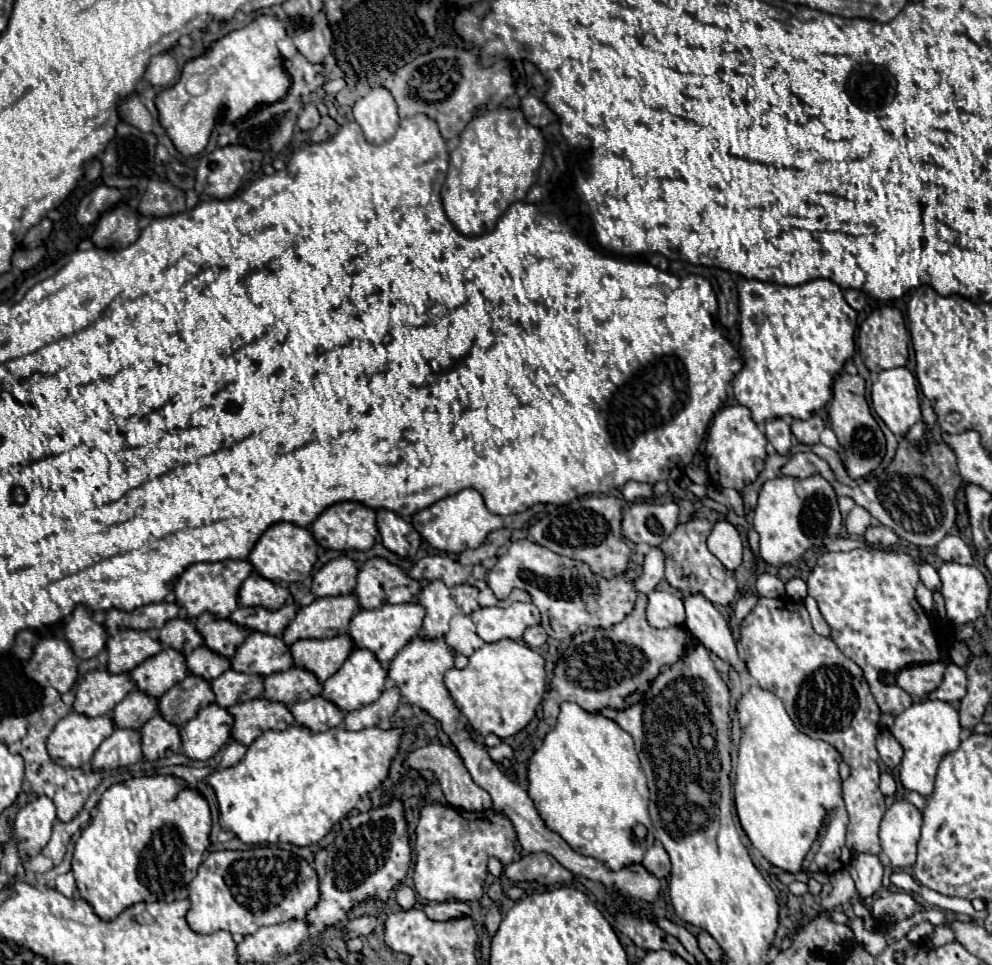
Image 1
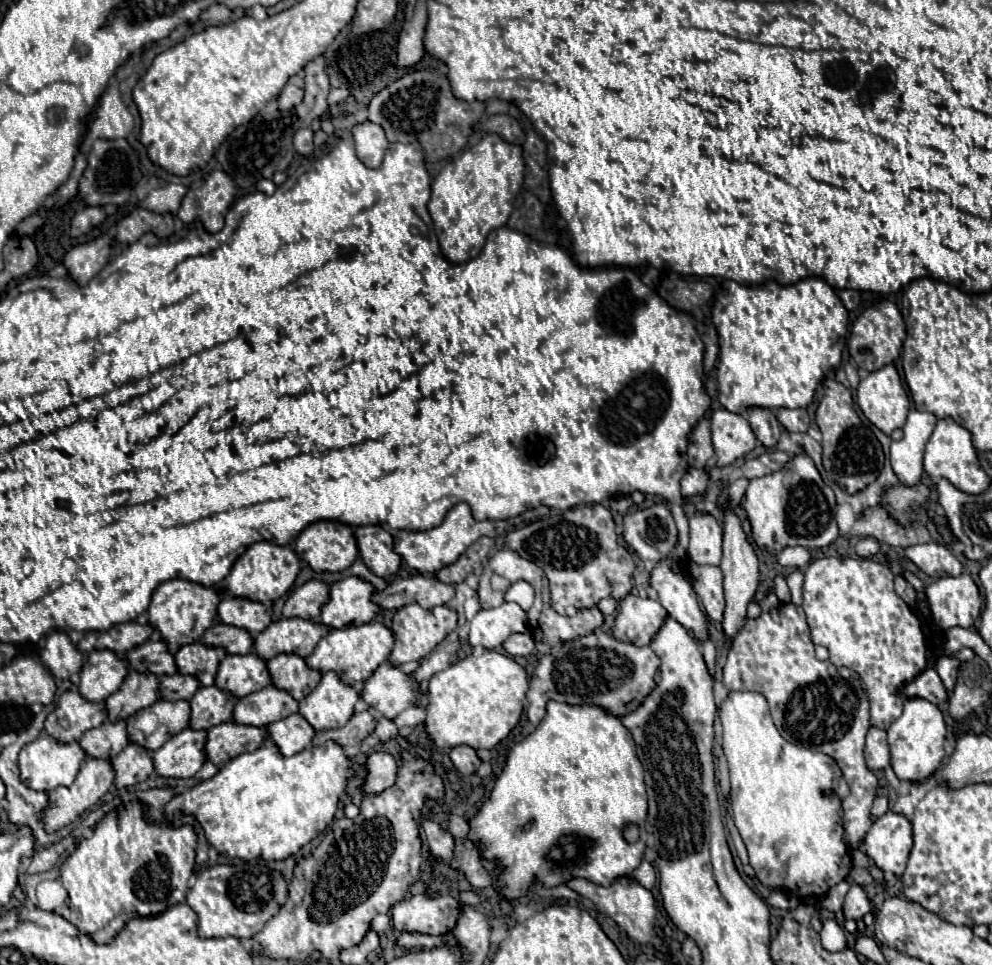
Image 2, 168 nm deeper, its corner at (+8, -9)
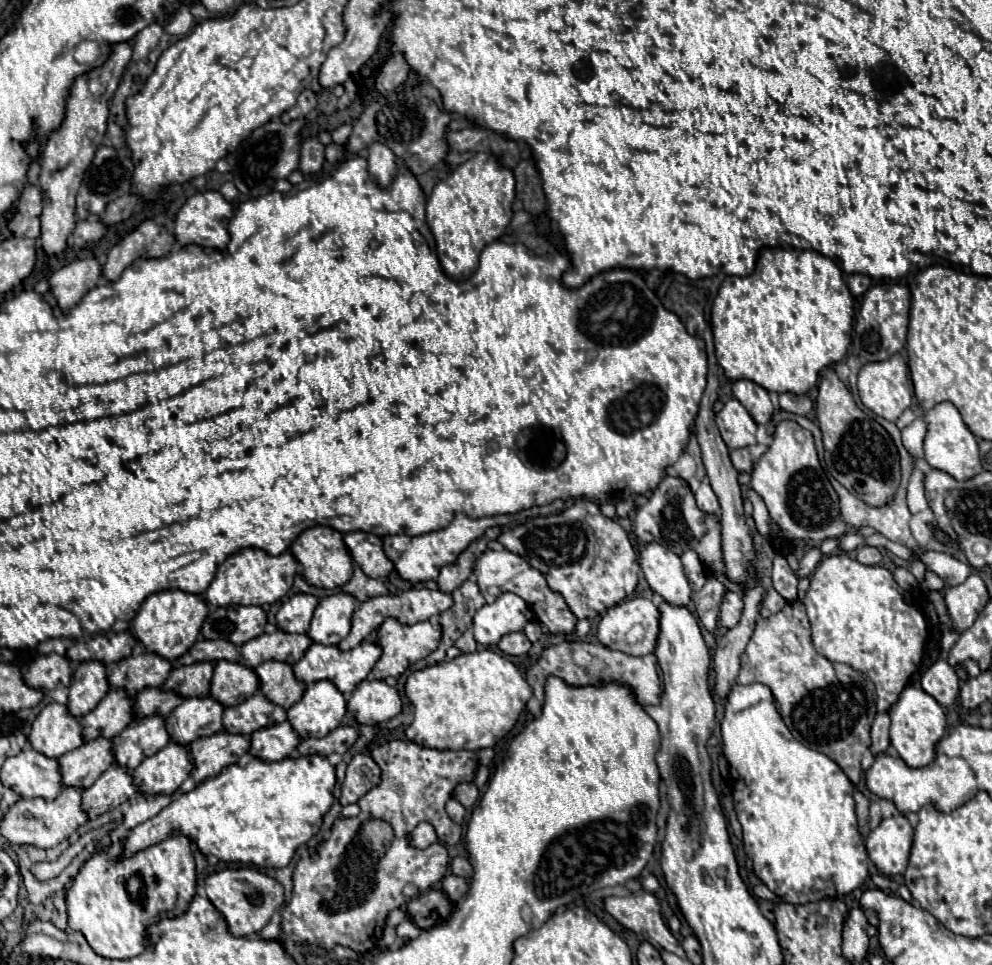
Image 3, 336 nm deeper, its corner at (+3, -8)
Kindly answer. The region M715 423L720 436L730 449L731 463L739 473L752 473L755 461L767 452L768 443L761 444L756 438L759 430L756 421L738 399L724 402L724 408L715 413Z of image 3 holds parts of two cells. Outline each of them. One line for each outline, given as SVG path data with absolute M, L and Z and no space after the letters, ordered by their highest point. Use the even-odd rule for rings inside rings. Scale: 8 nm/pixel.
M731 398L724 402L724 408L715 413L715 423L722 440L730 450L759 442L759 438L754 436L759 427L738 399Z
M761 442L754 443L752 446L730 450L731 463L737 472L752 473L755 461L759 460L759 457L766 453L769 447L768 443L761 444Z

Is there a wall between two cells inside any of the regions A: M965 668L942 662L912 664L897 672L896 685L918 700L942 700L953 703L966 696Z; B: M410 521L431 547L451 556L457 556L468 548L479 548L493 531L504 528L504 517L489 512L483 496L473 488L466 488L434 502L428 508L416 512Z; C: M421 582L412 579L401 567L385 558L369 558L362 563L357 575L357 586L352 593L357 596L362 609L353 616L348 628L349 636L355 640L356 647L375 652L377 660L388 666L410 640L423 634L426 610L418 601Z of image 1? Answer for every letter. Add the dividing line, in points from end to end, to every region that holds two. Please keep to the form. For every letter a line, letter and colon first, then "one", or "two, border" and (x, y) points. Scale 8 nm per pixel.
A: two, border (946, 665), (938, 685), (920, 699)
B: one
C: two, border (417, 601), (383, 603), (378, 607), (361, 609)

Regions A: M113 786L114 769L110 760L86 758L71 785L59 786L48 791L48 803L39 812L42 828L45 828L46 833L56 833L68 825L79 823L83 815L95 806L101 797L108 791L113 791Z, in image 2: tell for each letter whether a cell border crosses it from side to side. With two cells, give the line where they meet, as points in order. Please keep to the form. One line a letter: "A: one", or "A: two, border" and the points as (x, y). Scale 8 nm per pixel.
A: one

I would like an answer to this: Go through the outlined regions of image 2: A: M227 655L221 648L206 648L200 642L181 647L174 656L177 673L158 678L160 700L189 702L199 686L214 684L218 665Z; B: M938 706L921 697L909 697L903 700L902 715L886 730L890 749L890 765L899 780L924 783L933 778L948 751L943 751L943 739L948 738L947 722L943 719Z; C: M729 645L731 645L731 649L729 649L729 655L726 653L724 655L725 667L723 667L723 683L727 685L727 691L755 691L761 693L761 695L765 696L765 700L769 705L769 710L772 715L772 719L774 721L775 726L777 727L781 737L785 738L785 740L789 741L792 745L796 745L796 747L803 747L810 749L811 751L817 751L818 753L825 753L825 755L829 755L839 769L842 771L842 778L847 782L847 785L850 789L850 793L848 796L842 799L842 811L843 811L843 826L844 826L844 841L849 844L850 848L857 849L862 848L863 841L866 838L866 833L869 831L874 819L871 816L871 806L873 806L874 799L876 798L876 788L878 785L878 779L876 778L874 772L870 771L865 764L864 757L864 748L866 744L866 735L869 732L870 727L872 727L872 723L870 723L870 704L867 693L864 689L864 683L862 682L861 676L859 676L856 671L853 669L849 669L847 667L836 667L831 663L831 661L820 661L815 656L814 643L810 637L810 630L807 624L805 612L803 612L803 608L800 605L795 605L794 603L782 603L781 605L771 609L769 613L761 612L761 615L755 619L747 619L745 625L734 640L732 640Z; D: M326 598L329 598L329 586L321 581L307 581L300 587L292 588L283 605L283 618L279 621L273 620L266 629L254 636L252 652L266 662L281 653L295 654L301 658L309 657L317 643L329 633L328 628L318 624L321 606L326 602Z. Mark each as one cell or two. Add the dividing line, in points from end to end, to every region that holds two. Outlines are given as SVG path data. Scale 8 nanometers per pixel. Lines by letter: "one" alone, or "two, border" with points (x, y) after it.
A: two, border (177, 673), (190, 674), (200, 685)
B: one
C: one
D: two, border (283, 618), (298, 616), (317, 622)

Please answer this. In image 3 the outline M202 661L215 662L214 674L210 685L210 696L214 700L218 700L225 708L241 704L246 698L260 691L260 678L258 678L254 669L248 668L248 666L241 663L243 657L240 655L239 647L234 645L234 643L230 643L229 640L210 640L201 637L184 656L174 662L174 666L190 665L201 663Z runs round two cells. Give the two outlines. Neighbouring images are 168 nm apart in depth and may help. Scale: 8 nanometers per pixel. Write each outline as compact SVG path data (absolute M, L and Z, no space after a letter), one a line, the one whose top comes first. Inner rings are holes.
M199 638L192 648L178 658L174 662L174 666L190 665L194 663L201 663L202 661L217 662L217 660L228 660L230 663L241 663L243 661L240 655L240 649L229 640L223 639L204 639Z
M217 660L210 685L210 696L225 708L241 704L260 691L260 678L242 663Z

